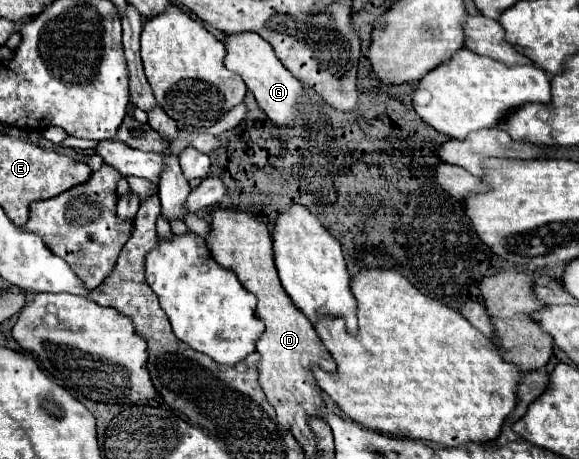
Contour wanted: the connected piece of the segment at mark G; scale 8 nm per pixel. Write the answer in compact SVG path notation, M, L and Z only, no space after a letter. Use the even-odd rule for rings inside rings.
M241 33L241 35L227 35L225 39L227 57L225 65L243 77L247 89L255 95L259 107L267 113L267 117L279 127L297 127L297 105L299 99L305 95L303 83L299 83L277 59L273 47L257 37L255 33Z

